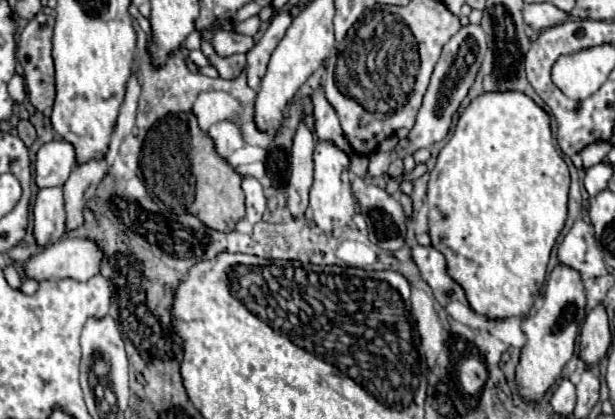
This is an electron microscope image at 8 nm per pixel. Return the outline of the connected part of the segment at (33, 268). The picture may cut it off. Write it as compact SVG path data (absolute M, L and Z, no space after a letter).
M65 238L23 262L23 274L29 280L45 282L53 278L71 278L85 282L99 272L101 250L89 238Z

